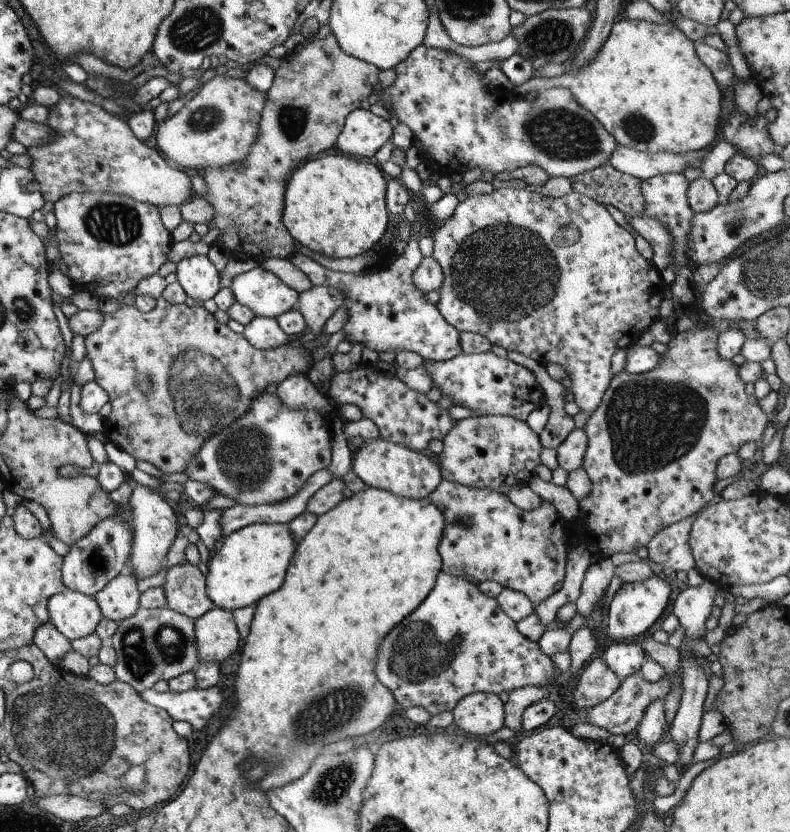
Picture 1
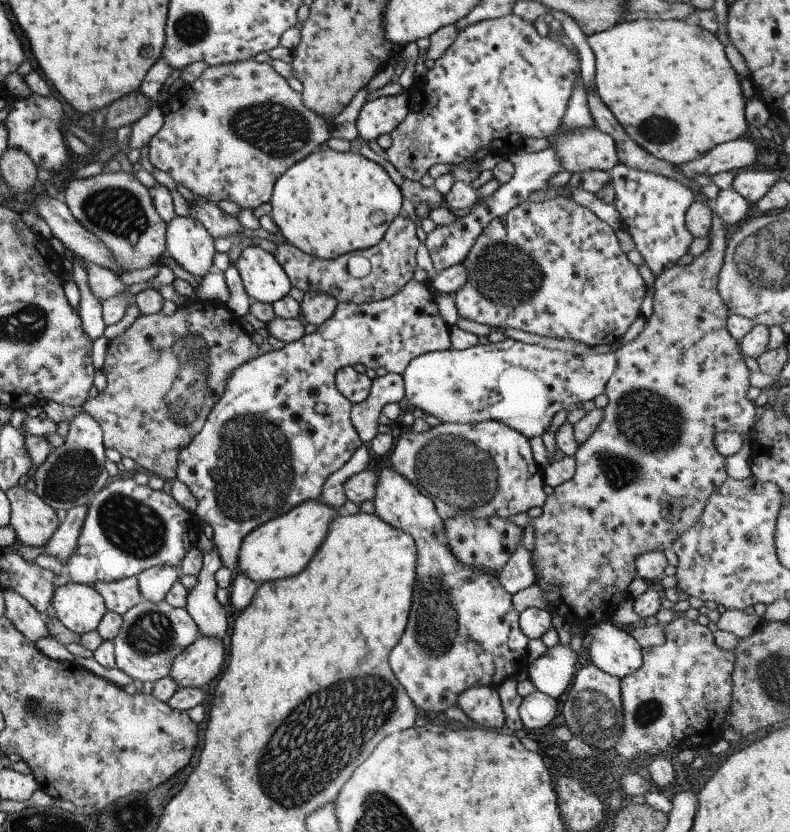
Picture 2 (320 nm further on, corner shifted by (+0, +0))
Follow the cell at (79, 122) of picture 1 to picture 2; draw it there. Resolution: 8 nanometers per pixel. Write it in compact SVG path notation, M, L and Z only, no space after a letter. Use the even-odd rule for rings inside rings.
M193 196L194 205L188 205L189 215L203 223L205 230L215 239L223 236L239 234L243 227L235 217L221 211L211 201L203 200L196 202Z

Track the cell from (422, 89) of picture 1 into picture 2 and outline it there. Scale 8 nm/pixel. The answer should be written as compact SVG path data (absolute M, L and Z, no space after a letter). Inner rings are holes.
M595 126L580 131L559 128L549 139L559 157L562 170L571 173L581 171L609 171L618 162L612 136Z

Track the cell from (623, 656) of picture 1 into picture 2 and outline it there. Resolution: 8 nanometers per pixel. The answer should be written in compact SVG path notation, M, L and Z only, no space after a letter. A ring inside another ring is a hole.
M611 620L591 625L586 631L591 636L587 654L593 666L618 679L639 668L640 646L630 633L615 627Z

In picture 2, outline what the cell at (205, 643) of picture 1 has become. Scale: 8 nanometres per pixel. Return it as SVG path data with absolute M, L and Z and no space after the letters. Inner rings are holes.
M200 635L186 646L171 663L168 676L178 688L205 688L225 662L225 648L219 639Z

